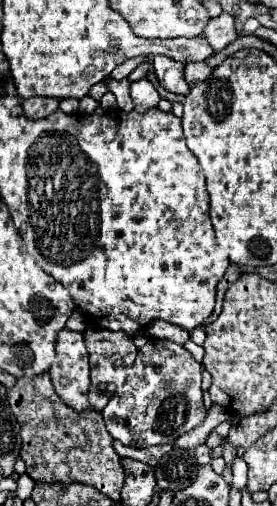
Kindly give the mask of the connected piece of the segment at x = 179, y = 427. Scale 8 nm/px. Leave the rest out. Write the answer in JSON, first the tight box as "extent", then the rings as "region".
{"extent":[102,339,206,449],"region":[[[150,339],[138,349],[132,369],[134,375],[126,379],[122,393],[116,393],[102,409],[106,429],[116,441],[134,449],[164,445],[204,421],[206,409],[202,405],[200,363],[182,345]]]}

